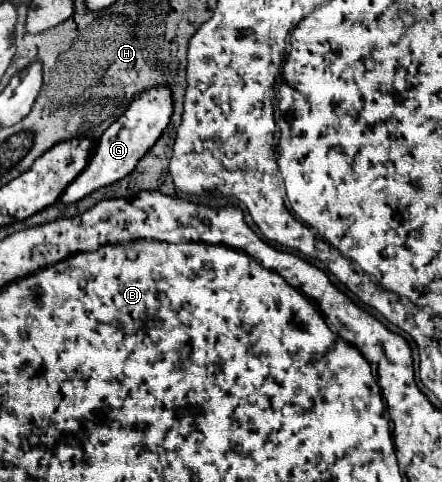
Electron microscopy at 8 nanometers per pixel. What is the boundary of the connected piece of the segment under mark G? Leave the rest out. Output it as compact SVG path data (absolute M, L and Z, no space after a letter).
M156 85L156 87L150 87L146 91L140 91L140 95L136 95L130 101L124 115L120 115L116 119L116 123L112 123L104 131L104 135L98 139L96 151L94 151L92 159L88 161L88 167L80 173L80 177L76 177L66 187L66 191L62 193L62 201L64 203L76 203L84 195L90 195L92 191L96 191L104 185L112 185L114 181L130 175L134 171L136 163L142 159L142 155L162 135L162 131L166 129L166 125L170 121L170 115L172 115L172 89L170 87Z

